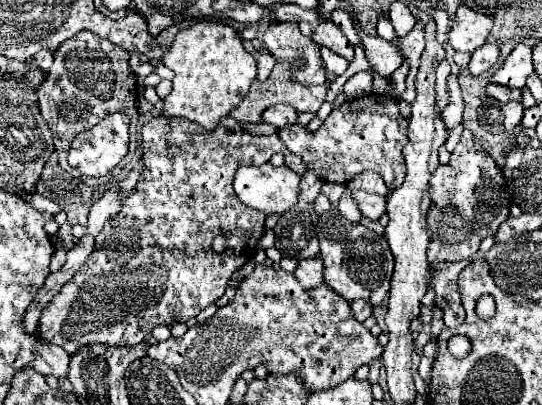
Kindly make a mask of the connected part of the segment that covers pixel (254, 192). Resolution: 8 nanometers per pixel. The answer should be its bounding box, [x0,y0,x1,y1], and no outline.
[234,163,300,215]

